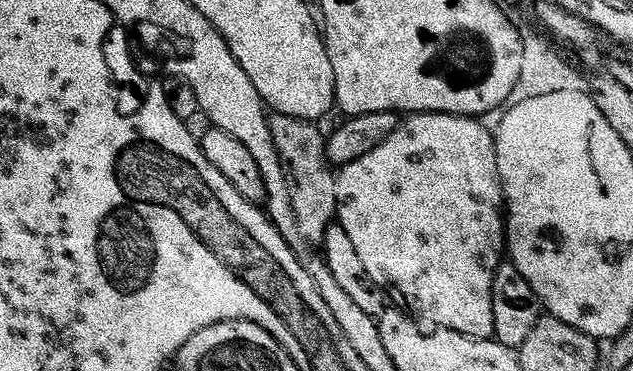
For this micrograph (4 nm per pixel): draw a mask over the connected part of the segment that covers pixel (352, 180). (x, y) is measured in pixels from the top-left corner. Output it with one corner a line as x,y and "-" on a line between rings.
416,112
407,115
405,119
399,123
396,130
392,130
392,134
388,134
388,138
384,138
384,142
380,142
380,146
376,146
370,152
365,152
360,158
356,158
352,162
341,165
337,169
336,179
338,182
338,210
336,213
337,223
342,225
344,234
348,234
348,238
352,241
352,247
356,249
356,255
360,257
360,262
364,265
364,270
368,270
368,274
372,278
372,282
376,282
380,286
391,284
400,295
406,300
411,300
416,307
422,311
422,316
426,320
431,320
431,325
447,328
453,332
459,332
465,336
475,336
481,340
493,337
494,335
494,319
492,318
492,282
494,281
494,271
499,266
504,256
504,197
502,194
502,180
498,176
498,167
496,166
496,154
494,153
494,137
491,129
482,125
481,119
473,116
453,116
451,112

